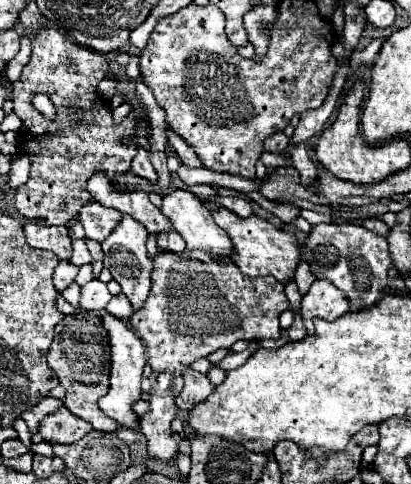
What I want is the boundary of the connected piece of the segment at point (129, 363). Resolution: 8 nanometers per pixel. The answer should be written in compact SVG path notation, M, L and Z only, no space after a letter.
M100 310L98 314L102 318L102 326L106 326L108 338L110 338L110 390L106 396L100 398L100 410L110 416L112 420L116 420L122 426L128 428L138 428L138 416L132 410L132 404L136 400L140 400L140 380L142 380L142 370L146 366L146 352L144 352L144 344L138 338L138 334L120 318L112 316L108 310Z

